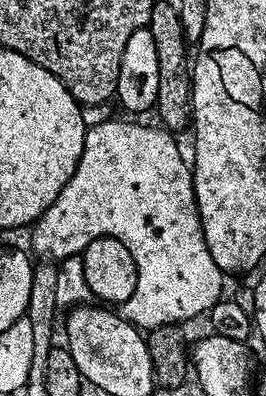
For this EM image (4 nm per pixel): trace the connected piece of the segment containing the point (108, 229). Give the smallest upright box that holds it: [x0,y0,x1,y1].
[31,122,226,332]

